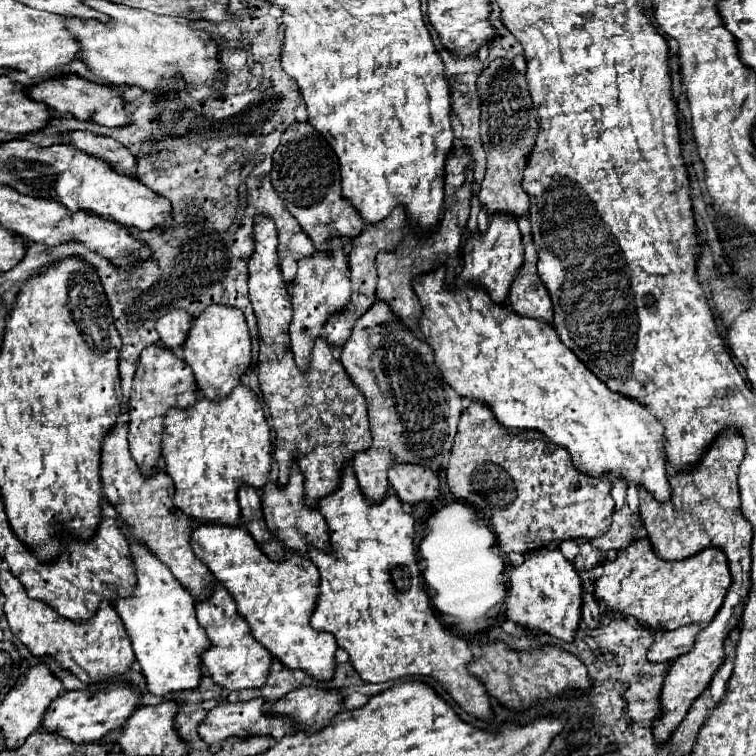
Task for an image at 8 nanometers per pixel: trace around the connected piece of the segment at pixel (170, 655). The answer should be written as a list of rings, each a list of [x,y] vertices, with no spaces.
[[[129,528],[123,530],[129,538],[137,568],[137,588],[133,596],[115,600],[115,610],[133,642],[133,650],[147,680],[147,688],[155,696],[197,690],[201,682],[201,654],[211,642],[197,622],[195,598],[171,574],[171,570],[167,570],[145,546],[135,542],[135,538],[129,534]]]

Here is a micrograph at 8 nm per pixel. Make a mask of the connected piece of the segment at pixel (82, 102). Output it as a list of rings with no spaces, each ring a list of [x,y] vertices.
[[[63,76],[63,78],[41,82],[29,88],[29,96],[33,96],[33,100],[43,102],[57,112],[73,114],[77,120],[97,122],[101,126],[127,126],[131,122],[125,112],[125,100],[123,100],[121,88],[111,88],[107,84],[95,84],[79,76]]]

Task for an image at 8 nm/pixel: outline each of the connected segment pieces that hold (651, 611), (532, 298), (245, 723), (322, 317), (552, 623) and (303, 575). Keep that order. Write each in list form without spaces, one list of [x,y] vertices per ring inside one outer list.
[[[647,538],[631,542],[625,550],[617,552],[613,562],[603,564],[603,576],[595,580],[595,600],[603,602],[607,612],[617,612],[621,616],[635,616],[641,624],[653,630],[675,630],[685,624],[709,624],[717,610],[723,604],[727,588],[731,586],[731,574],[727,568],[727,558],[719,548],[707,548],[699,552],[699,556],[691,556],[691,560],[669,562],[659,560],[655,552],[651,552],[651,544]]]
[[[533,242],[525,244],[525,264],[511,286],[509,304],[519,316],[553,324],[553,304],[545,284],[537,276],[537,250]]]
[[[255,698],[255,700],[249,700],[249,702],[227,702],[227,704],[219,704],[215,706],[213,710],[209,710],[207,718],[199,724],[199,736],[203,742],[207,744],[215,744],[215,742],[221,742],[225,738],[231,738],[231,736],[237,736],[237,738],[249,738],[249,736],[271,736],[275,740],[281,740],[283,736],[291,734],[293,732],[293,724],[287,716],[269,716],[269,714],[263,714],[263,698]]]
[[[331,240],[331,246],[333,246],[331,254],[317,252],[311,258],[301,258],[297,276],[295,276],[293,284],[289,286],[289,296],[291,296],[291,304],[293,304],[293,320],[291,320],[291,328],[289,328],[291,352],[295,354],[295,364],[299,368],[303,368],[301,372],[309,370],[313,340],[317,336],[321,336],[323,324],[329,320],[329,316],[343,312],[347,308],[349,296],[351,296],[349,268],[347,268],[341,240]]]
[[[559,550],[531,552],[523,566],[511,570],[507,590],[507,618],[529,632],[549,634],[553,638],[573,642],[581,622],[583,586],[575,566],[563,558]]]
[[[201,524],[193,530],[191,546],[195,556],[213,572],[217,582],[231,592],[239,614],[247,618],[253,636],[277,660],[289,670],[303,670],[319,682],[333,678],[337,642],[331,634],[317,632],[309,624],[319,598],[319,570],[309,558],[291,554],[283,562],[273,562],[241,526]]]

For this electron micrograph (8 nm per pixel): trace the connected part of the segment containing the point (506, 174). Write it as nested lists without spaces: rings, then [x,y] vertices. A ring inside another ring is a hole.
[[[531,116],[531,120],[527,120],[527,132],[523,132],[523,136],[519,136],[519,140],[511,144],[511,148],[491,148],[491,160],[487,160],[487,172],[481,182],[481,190],[477,194],[479,202],[487,208],[489,216],[509,214],[513,218],[521,218],[529,210],[531,202],[529,202],[529,196],[521,188],[521,180],[523,180],[523,170],[527,168],[529,154],[535,146],[537,132],[539,132],[537,116]]]

